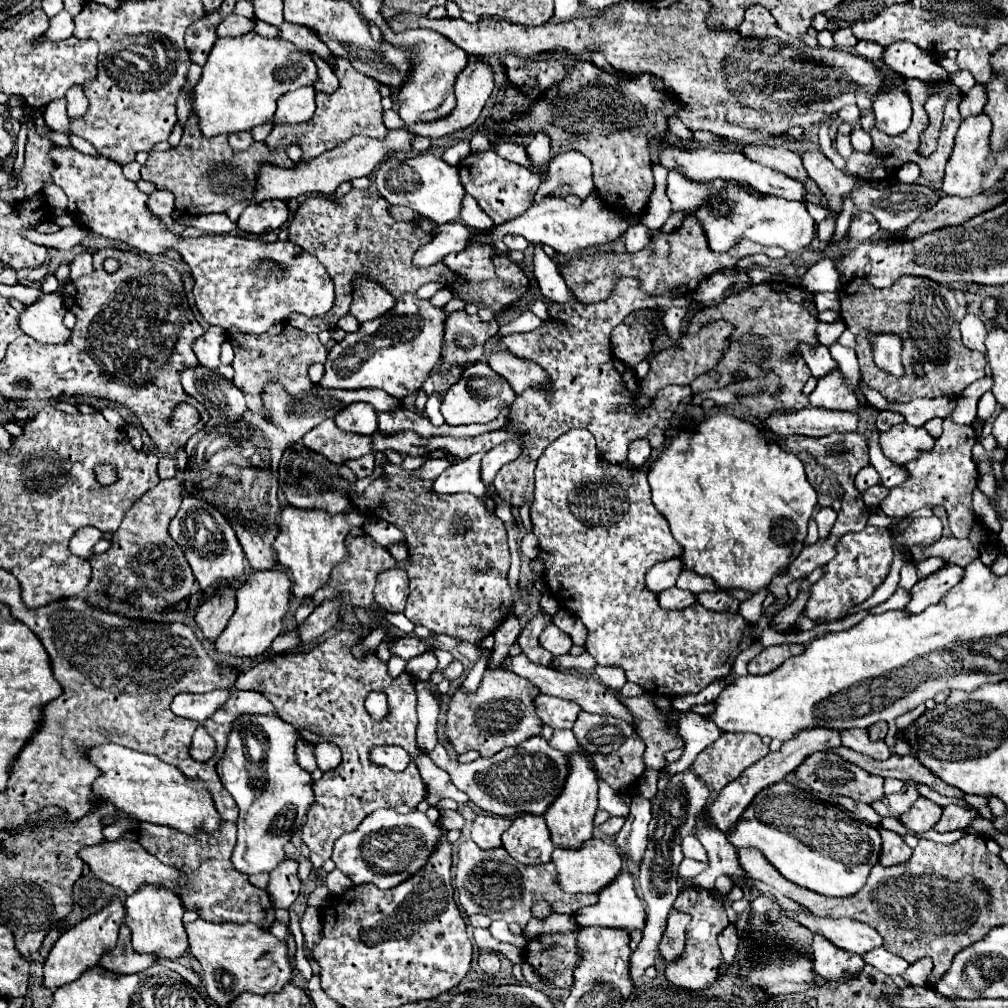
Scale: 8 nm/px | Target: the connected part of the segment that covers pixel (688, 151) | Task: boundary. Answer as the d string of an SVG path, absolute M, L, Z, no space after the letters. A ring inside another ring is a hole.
M672 146L660 154L660 162L668 170L678 170L684 178L698 182L698 184L710 184L718 178L734 178L740 182L748 182L762 194L772 194L772 196L780 196L786 200L804 200L804 184L784 176L782 172L770 170L758 162L748 160L742 152L720 152L714 148L674 148Z

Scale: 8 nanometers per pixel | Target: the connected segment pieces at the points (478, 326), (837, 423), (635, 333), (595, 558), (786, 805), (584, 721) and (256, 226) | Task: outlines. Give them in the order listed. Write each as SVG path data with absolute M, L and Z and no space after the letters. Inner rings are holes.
M466 310L448 316L444 322L444 344L438 374L446 378L454 368L484 360L484 342L496 332L496 320L482 324L478 314L470 316Z
M802 408L800 412L772 414L766 418L768 430L778 436L804 434L804 436L828 436L832 432L852 432L858 428L856 412L824 412L822 408Z
M642 322L618 324L612 330L612 346L614 346L616 358L620 358L630 368L646 360L652 352L652 340Z
M568 430L564 436L560 436L558 440L554 440L544 454L538 460L536 466L536 492L534 492L534 504L530 510L530 518L534 524L534 534L540 542L540 558L546 562L546 572L544 572L544 582L548 586L548 590L556 596L558 604L562 604L562 608L570 610L572 614L576 614L584 626L588 628L588 640L586 640L586 650L592 654L592 658L602 664L602 666L622 666L626 670L626 678L630 682L640 684L644 690L656 694L656 696L682 696L682 694L696 694L702 688L706 688L710 682L726 678L734 666L736 656L746 650L754 638L752 638L752 626L740 616L740 614L728 614L728 612L712 612L706 610L704 606L700 606L698 602L694 602L690 608L684 608L680 612L664 612L662 608L658 608L656 604L656 594L648 592L644 588L644 574L648 572L648 568L652 568L656 562L664 562L670 558L678 558L682 548L680 544L676 544L672 532L670 532L670 524L668 520L656 510L656 506L650 500L650 484L646 480L646 472L644 470L634 470L628 466L612 466L612 464L604 464L604 460L598 458L596 452L596 440L588 430Z
M776 782L764 788L740 816L736 828L730 832L730 842L736 848L752 846L762 850L764 856L768 856L768 860L774 864L778 872L782 872L784 878L830 898L854 896L856 892L860 892L882 852L882 836L876 826L852 818L832 800L822 800L812 792L800 790L790 782Z
M580 712L572 732L578 744L588 754L594 754L594 752L610 754L634 734L634 728L630 722L614 718L614 716Z
M262 200L252 202L244 208L238 218L238 228L250 234L266 234L268 230L278 230L288 220L288 204L284 200Z

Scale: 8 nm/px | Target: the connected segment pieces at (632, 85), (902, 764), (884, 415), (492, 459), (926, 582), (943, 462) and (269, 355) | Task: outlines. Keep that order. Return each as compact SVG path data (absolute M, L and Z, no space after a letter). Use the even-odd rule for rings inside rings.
M574 58L566 78L556 82L548 92L542 92L542 96L534 100L536 102L528 100L526 114L512 114L508 120L500 120L500 122L496 122L494 118L486 118L484 126L490 132L504 130L506 134L522 134L522 136L534 136L542 132L550 138L554 156L572 150L588 156L594 166L594 186L598 188L602 200L610 206L624 210L628 216L636 216L636 218L642 216L654 186L652 160L650 160L652 142L664 142L664 134L668 132L668 118L670 116L678 118L676 112L682 108L680 100L664 88L664 82L650 74L630 76L626 72L606 72L590 60Z
M840 746L834 750L836 754L840 754L844 760L864 768L870 774L878 774L882 778L898 778L898 780L914 780L918 784L926 784L928 788L940 792L942 796L952 796L952 798L964 798L966 794L960 788L952 788L940 780L936 780L936 776L932 776L932 772L928 772L928 768L924 768L914 756L898 756L892 754L888 760L878 762L872 760L870 756L864 756L852 748Z
M884 410L884 412L880 412L878 418L876 418L876 428L878 428L880 432L886 432L888 428L892 428L894 424L900 424L900 422L904 422L904 416L902 416L902 414L892 412L892 410Z
M512 440L512 442L506 442L506 444L500 444L500 446L492 448L490 452L486 452L484 458L482 458L482 470L480 470L482 482L484 482L486 486L492 486L498 470L500 470L506 462L514 460L518 454L520 454L520 444L514 442L514 440Z
M946 564L938 572L930 574L924 580L918 580L912 586L912 600L906 606L906 610L908 612L922 612L924 608L936 604L952 586L960 584L962 578L964 578L964 568L960 568L956 564Z
M944 418L944 432L936 440L936 448L932 452L924 452L924 456L908 462L904 468L908 470L906 480L900 486L890 488L888 496L880 502L880 510L896 520L902 520L910 512L918 508L932 508L934 504L940 504L948 510L950 528L956 538L968 538L970 532L976 528L980 530L984 542L990 544L994 538L992 530L988 526L982 526L976 520L974 508L972 508L972 490L978 482L978 468L972 460L972 448L976 444L976 430L974 426L958 426L952 422L952 418Z
M280 324L276 328L272 328L270 332L266 332L264 336L234 336L232 338L232 346L234 346L234 384L236 388L244 394L246 398L246 406L252 412L266 412L264 408L264 386L278 382L284 388L312 388L312 380L308 378L308 366L316 364L316 362L326 362L326 346L318 340L316 334L306 334L302 330L296 330L288 324ZM280 342L280 348L278 348Z

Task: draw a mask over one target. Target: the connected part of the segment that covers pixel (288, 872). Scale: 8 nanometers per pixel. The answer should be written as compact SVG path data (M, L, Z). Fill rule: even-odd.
M294 858L282 860L272 872L270 872L270 882L268 882L268 894L274 904L274 908L284 908L288 910L294 900L298 898L300 892L300 880L296 876L298 872L298 862Z

